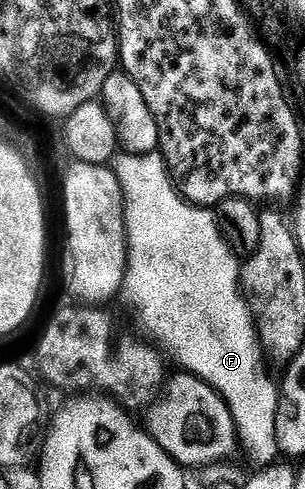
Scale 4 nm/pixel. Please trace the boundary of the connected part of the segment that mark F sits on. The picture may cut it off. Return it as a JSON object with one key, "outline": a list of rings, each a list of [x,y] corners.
{"outline":[[[122,153],[113,160],[112,170],[118,184],[122,186],[126,204],[124,295],[130,298],[131,305],[138,310],[138,319],[143,329],[151,335],[149,338],[163,352],[171,351],[178,358],[179,368],[189,371],[191,375],[200,376],[222,396],[234,418],[241,450],[246,450],[251,461],[258,463],[254,465],[275,462],[280,455],[276,441],[276,409],[280,387],[276,379],[262,371],[264,344],[256,316],[240,282],[240,259],[234,256],[235,248],[231,240],[224,234],[213,210],[190,203],[178,192],[170,168],[161,154]]]}

